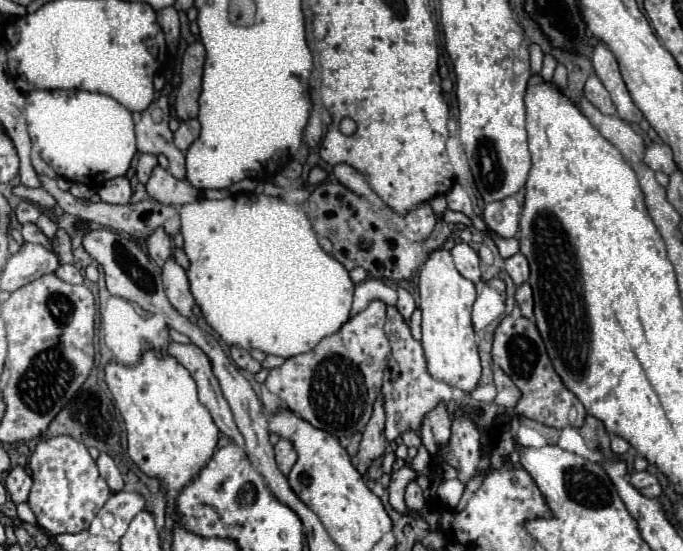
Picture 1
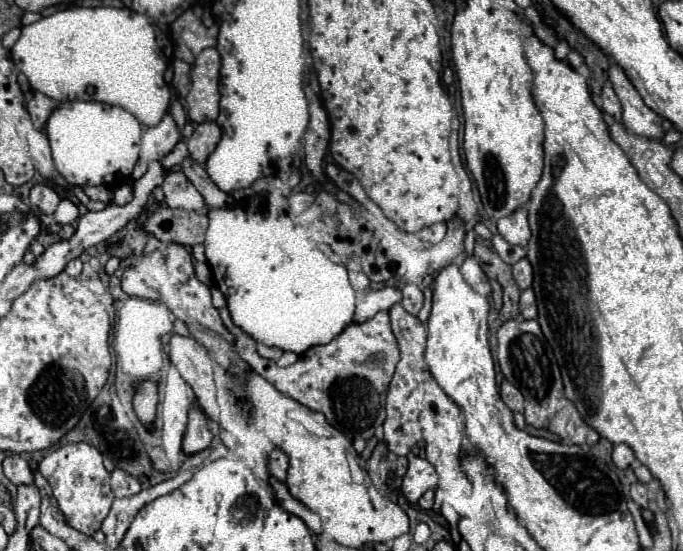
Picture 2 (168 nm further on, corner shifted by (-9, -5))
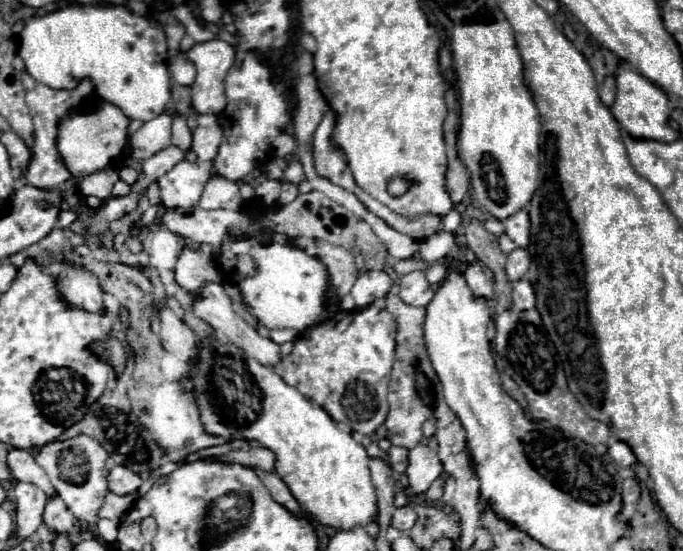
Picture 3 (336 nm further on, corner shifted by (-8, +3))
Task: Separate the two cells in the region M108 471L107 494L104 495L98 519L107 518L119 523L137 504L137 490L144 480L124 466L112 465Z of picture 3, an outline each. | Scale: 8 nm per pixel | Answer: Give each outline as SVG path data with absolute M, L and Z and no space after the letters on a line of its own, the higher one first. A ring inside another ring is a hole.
M112 465L108 471L107 493L115 494L115 496L128 496L137 493L139 486L144 481L124 466Z
M107 493L104 495L102 507L98 512L98 519L107 518L119 523L130 510L133 510L138 500L138 493L129 494L128 496L115 496L115 494Z

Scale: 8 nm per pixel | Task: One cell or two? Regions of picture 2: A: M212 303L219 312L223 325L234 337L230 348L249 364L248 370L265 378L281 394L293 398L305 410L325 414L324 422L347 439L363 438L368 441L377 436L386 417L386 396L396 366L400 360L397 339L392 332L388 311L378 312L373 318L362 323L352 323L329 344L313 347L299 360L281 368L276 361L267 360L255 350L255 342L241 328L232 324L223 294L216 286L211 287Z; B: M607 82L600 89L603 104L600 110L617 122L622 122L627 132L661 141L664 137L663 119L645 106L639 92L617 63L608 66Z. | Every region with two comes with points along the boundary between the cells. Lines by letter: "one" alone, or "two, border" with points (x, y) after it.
A: one
B: two, border (607, 82), (611, 85), (619, 100), (622, 121)

